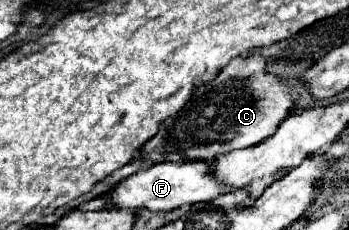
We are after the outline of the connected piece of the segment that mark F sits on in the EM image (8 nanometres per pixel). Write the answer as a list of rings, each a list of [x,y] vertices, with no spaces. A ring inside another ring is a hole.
[[[178,161],[178,163],[156,163],[150,169],[138,171],[124,181],[116,185],[116,189],[110,193],[108,203],[114,203],[124,209],[150,209],[150,211],[170,211],[178,209],[182,205],[194,205],[198,201],[212,201],[224,193],[228,193],[230,187],[216,177],[214,171],[208,169],[206,161]]]

